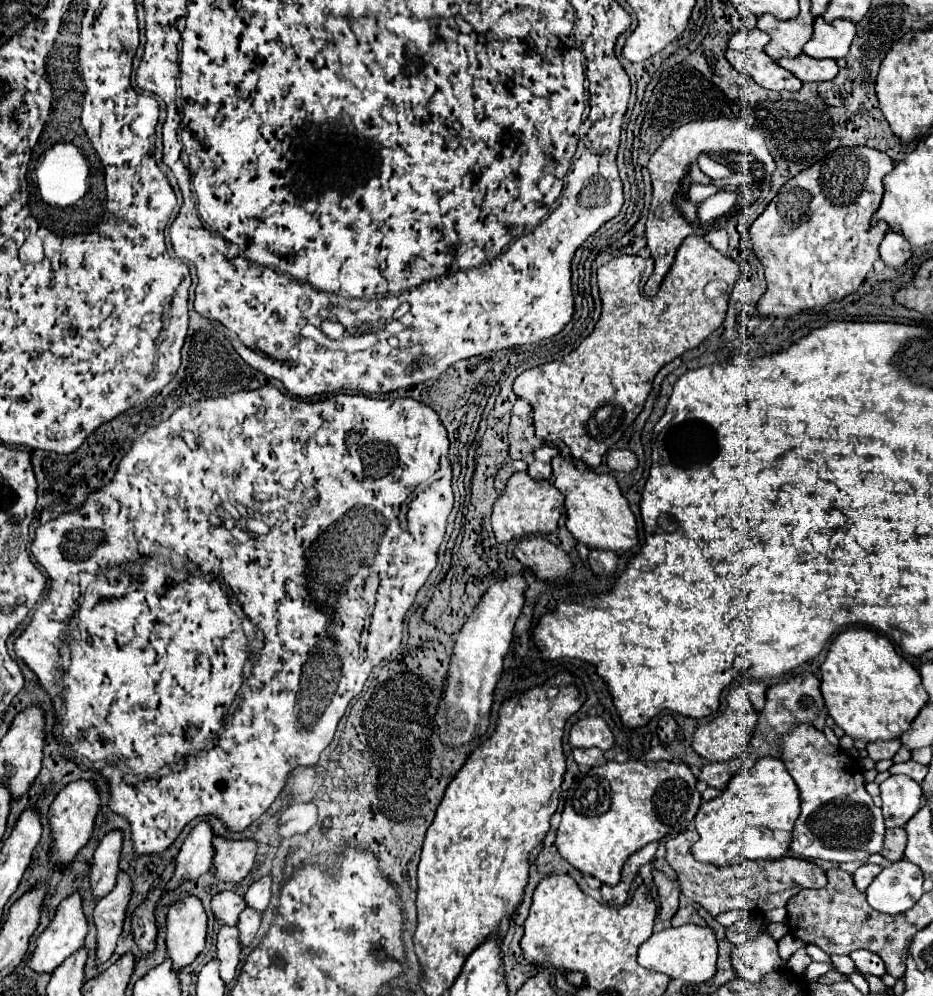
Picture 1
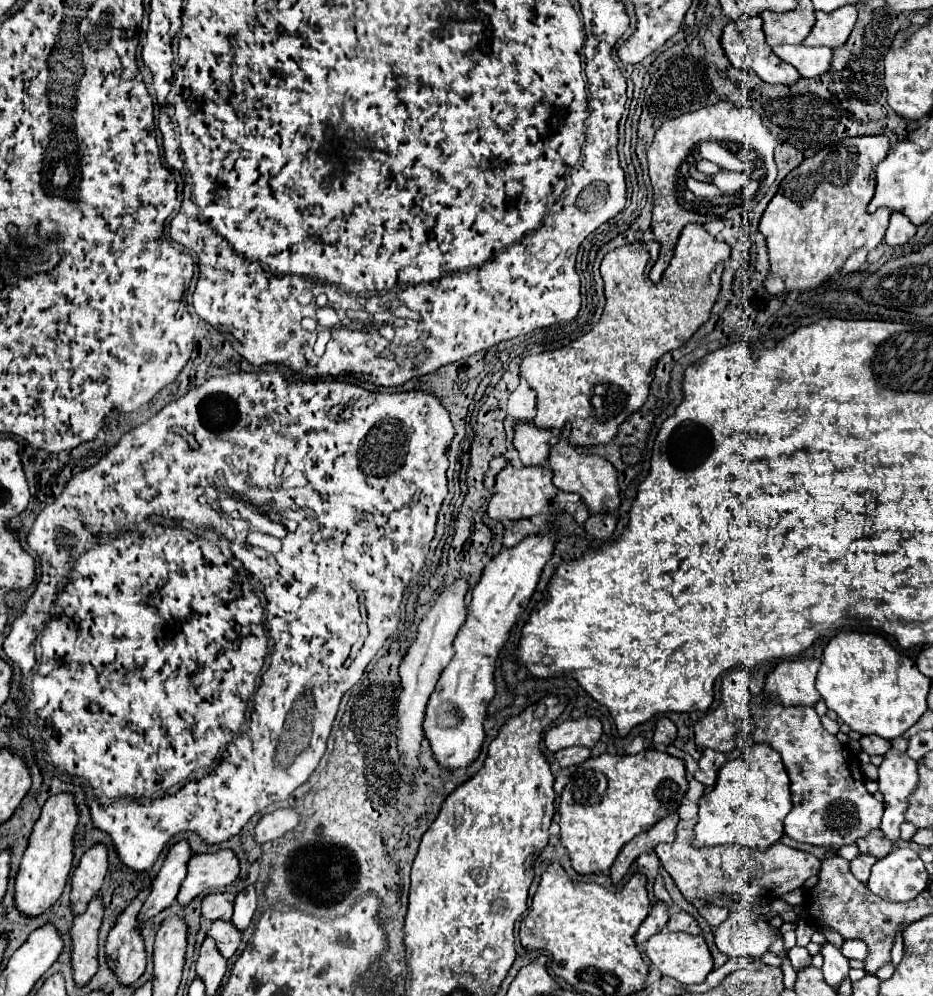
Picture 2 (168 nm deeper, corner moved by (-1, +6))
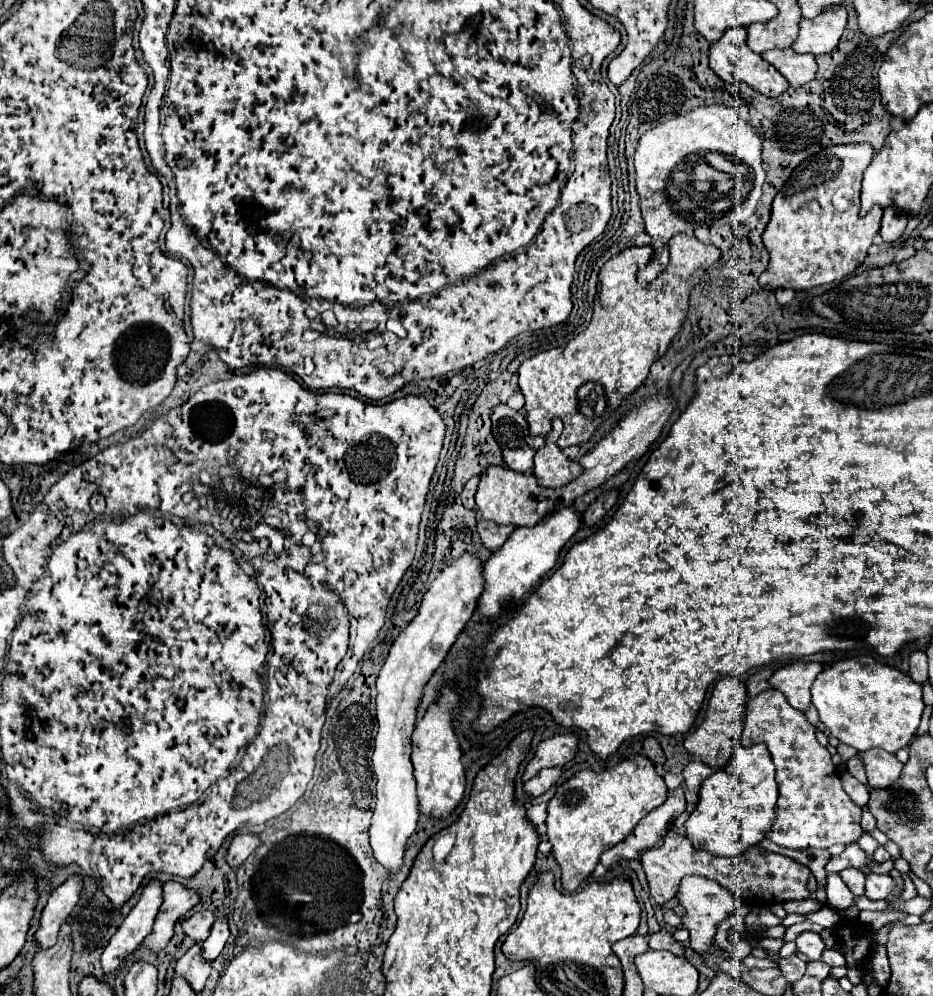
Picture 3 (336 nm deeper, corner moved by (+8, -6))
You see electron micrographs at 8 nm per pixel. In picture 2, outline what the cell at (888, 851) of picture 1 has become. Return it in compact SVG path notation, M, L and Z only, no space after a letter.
M874 830L874 834L868 834L866 838L860 838L856 842L856 846L858 846L858 850L862 854L872 854L876 858L884 858L884 856L888 856L894 850L896 842L888 840L882 830Z

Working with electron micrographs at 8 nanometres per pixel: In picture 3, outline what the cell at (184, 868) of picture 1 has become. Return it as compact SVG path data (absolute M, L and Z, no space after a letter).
M151 880L139 898L139 902L131 908L131 912L125 916L113 938L109 940L107 948L101 954L101 968L103 974L113 972L127 954L131 954L145 936L151 934L155 914L161 906L161 884L157 880Z

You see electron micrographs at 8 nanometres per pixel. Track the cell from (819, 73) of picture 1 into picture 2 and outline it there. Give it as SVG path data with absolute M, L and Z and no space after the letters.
M804 44L798 46L774 46L772 52L792 64L802 78L816 78L822 76L824 72L830 70L830 62L832 62L832 50L830 48L808 48Z

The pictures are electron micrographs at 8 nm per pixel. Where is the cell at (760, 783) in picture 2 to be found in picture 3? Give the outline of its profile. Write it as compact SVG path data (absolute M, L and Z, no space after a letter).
M765 744L735 746L727 768L713 772L701 782L699 802L685 822L693 848L713 856L733 858L761 842L773 826L777 802L775 764Z

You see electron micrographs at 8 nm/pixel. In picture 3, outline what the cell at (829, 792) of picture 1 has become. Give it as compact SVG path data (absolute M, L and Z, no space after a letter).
M771 688L755 698L747 700L747 716L745 728L741 734L741 744L749 746L755 742L765 742L771 758L777 766L777 784L779 784L779 800L775 806L775 824L771 826L767 838L785 848L831 848L833 844L853 844L861 836L861 808L845 794L837 768L831 762L831 754L825 746L821 746L815 738L815 726L811 726L803 712L789 706L785 696Z

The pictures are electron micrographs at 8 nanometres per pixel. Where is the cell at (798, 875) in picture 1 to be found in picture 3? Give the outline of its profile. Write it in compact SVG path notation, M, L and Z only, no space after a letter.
M669 830L659 848L651 848L645 854L641 854L641 864L647 874L649 892L657 904L665 904L673 900L677 894L677 882L681 882L681 878L689 874L715 880L725 890L729 890L739 902L745 902L749 906L783 904L789 900L803 900L811 896L811 890L807 888L811 870L807 866L791 858L785 858L781 854L767 852L759 846L753 846L735 858L719 858L709 852L691 848L691 842L687 838Z

